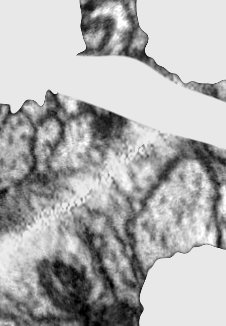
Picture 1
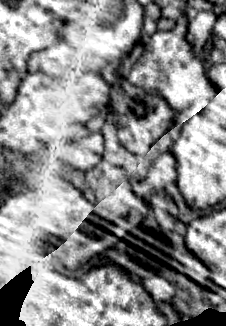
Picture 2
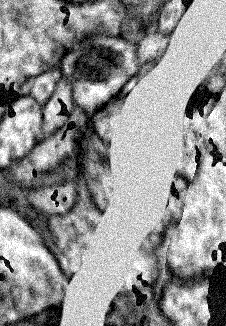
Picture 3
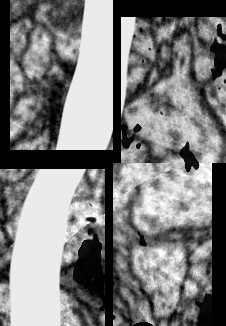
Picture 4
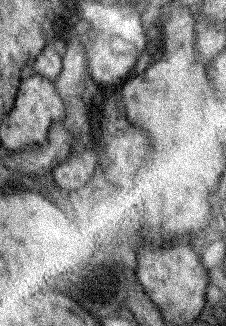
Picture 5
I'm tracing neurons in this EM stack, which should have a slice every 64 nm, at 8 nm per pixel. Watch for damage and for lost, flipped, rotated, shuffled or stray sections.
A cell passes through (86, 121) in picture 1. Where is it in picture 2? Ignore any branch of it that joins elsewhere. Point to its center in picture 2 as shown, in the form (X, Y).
(86, 99)

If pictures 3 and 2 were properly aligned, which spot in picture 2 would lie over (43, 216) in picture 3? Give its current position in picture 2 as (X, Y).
(80, 169)

